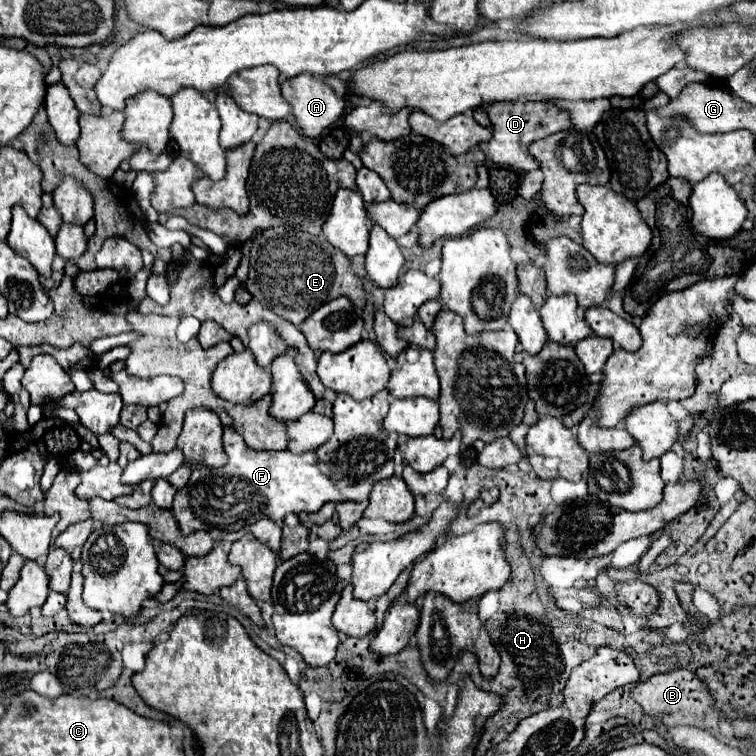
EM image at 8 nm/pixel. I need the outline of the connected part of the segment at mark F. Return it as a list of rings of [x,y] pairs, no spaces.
[[[224,427],[222,441],[224,441],[224,451],[228,455],[228,463],[220,469],[206,467],[204,463],[202,465],[192,463],[190,465],[192,475],[188,483],[176,491],[172,513],[184,535],[192,535],[194,531],[224,531],[224,533],[240,531],[246,525],[260,521],[262,517],[268,517],[272,521],[282,521],[288,513],[302,513],[302,511],[312,513],[328,501],[332,503],[344,501],[340,491],[334,487],[334,483],[320,473],[318,457],[314,453],[294,455],[290,451],[254,451],[244,443],[244,439],[232,427]]]

